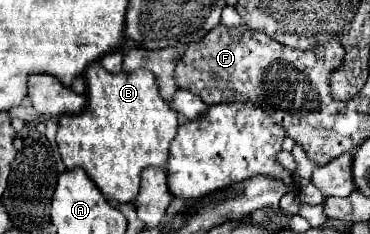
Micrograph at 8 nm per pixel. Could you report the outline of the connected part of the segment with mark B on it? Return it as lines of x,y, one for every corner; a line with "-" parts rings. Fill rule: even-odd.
95,61
85,69
85,83
87,83
85,109
77,115
65,113
59,117
57,147
61,159
67,169
83,167
105,197
115,199
119,203
133,203
135,195
139,193
141,171
147,165
157,165
157,167
167,165
169,143
175,137
179,127
177,113
159,95
159,85
155,81
155,75
145,69
137,69
133,73
125,73
125,71
109,73
99,61

